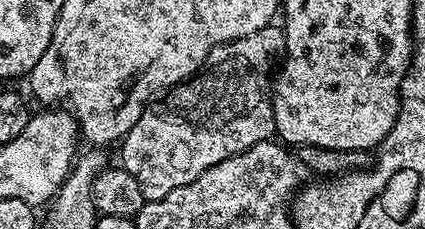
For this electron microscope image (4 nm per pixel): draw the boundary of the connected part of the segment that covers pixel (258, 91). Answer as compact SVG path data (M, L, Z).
M271 23L252 35L216 46L194 76L151 96L142 107L140 119L136 119L120 142L121 168L127 169L136 183L140 183L140 191L146 202L164 199L168 191L176 191L176 187L192 183L192 179L208 171L208 167L275 136L274 107L268 92L268 81L266 85L266 72L274 57L281 58L285 52L286 30L281 24Z

